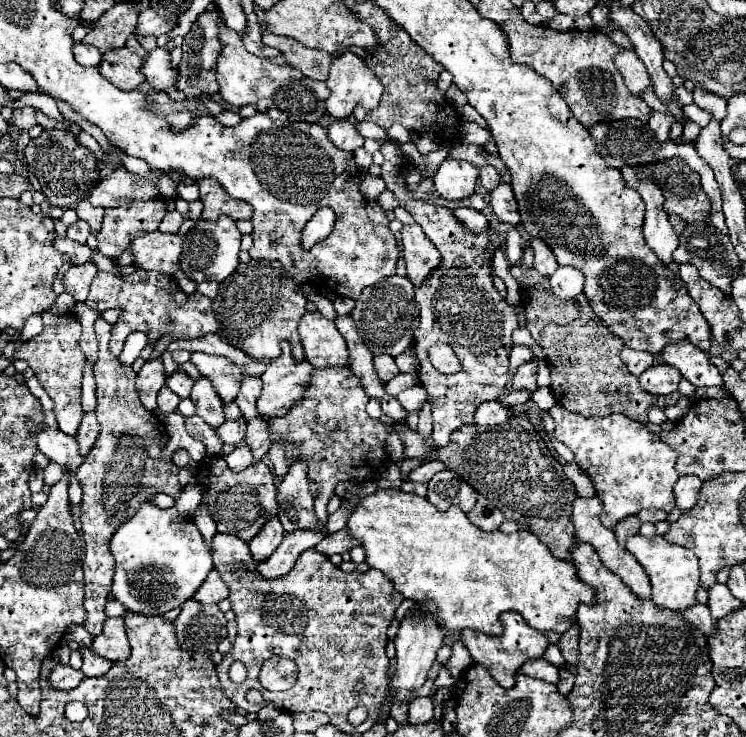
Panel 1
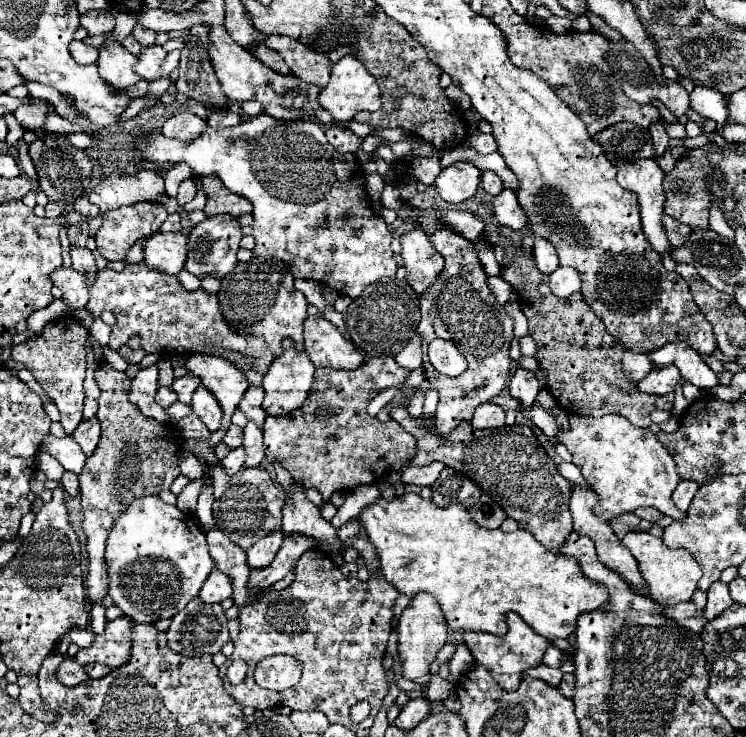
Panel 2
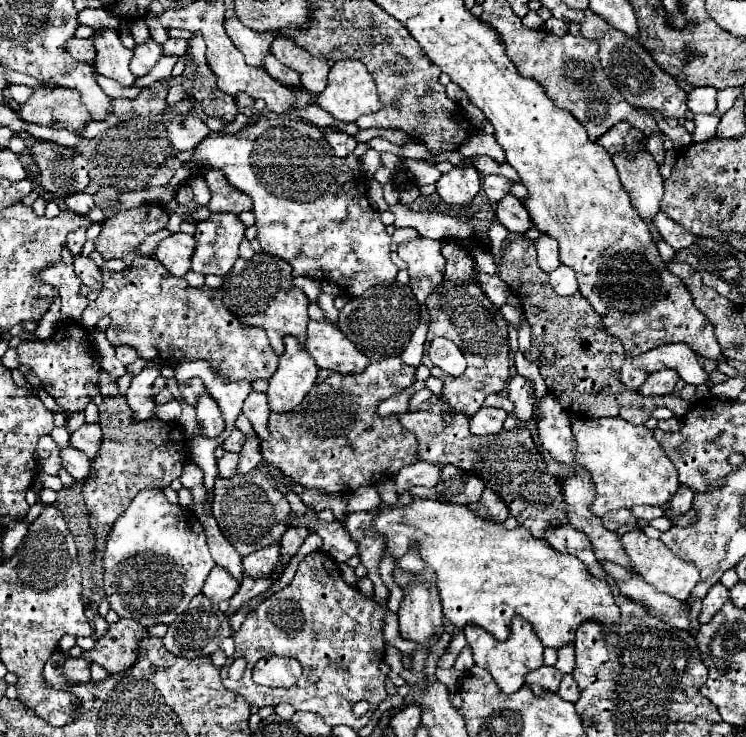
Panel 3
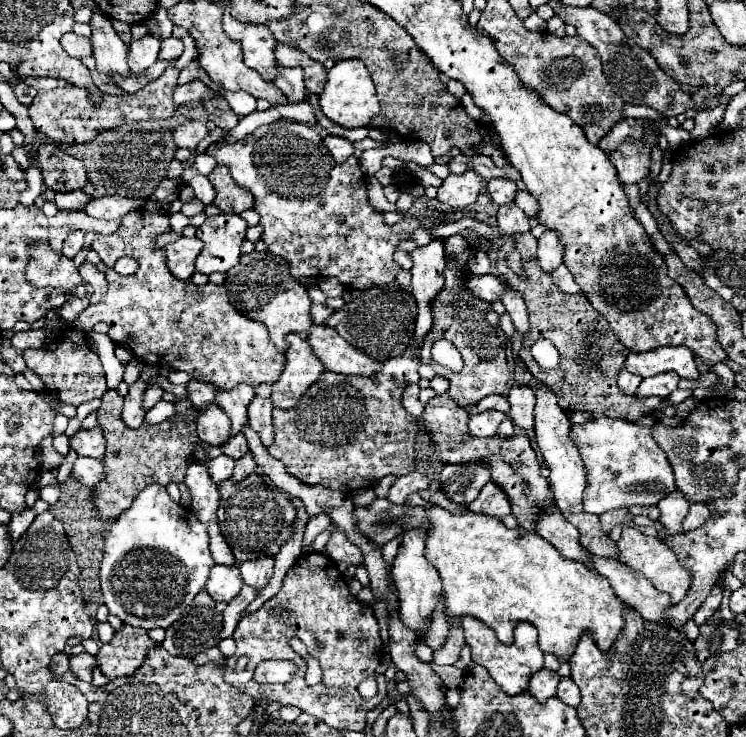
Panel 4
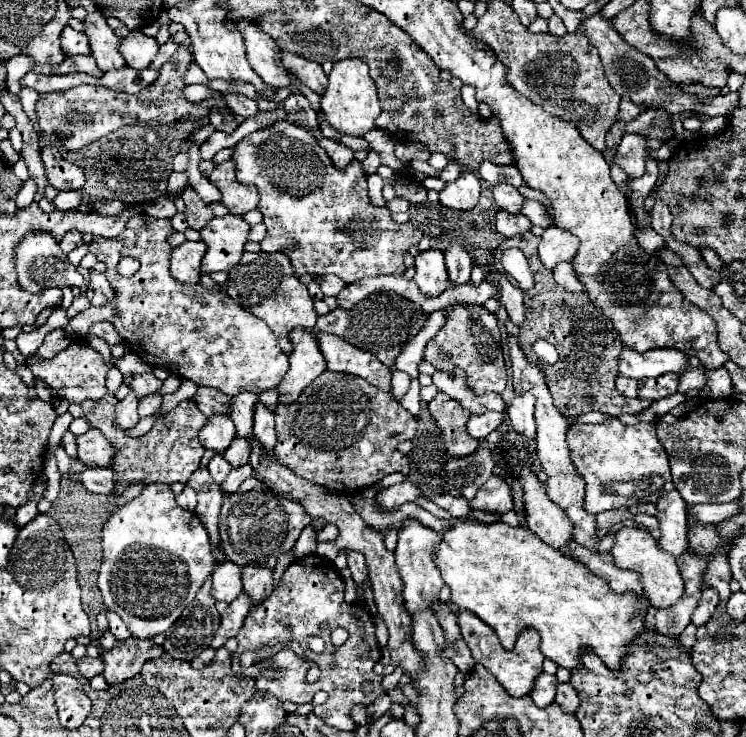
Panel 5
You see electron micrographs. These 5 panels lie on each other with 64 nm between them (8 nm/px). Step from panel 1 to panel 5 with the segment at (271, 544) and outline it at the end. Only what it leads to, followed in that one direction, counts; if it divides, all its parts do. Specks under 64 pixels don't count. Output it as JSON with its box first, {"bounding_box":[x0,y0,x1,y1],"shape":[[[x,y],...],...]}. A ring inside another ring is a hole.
{"bounding_box":[242,566,272,602],"shape":[[[244,566],[242,568],[244,592],[252,596],[254,602],[260,602],[272,594],[272,570],[262,566]]]}

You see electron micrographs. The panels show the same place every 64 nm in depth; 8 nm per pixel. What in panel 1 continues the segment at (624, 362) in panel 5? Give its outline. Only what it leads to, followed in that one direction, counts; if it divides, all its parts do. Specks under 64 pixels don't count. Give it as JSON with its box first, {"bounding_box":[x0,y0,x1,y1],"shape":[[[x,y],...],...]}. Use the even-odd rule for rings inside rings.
{"bounding_box":[660,342,722,386],"shape":[[[676,342],[666,346],[660,356],[666,364],[680,370],[680,374],[694,386],[722,386],[722,374],[710,362],[710,354],[692,346],[690,342]]]}

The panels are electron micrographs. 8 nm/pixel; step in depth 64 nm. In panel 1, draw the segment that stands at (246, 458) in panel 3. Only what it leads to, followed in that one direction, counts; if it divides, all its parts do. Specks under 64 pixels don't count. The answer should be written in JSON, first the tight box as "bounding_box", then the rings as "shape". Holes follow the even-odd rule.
{"bounding_box":[246,416,272,462],"shape":[[[262,416],[250,418],[248,420],[248,430],[246,430],[246,444],[254,450],[254,460],[258,462],[270,448],[272,438],[268,434],[268,420]]]}

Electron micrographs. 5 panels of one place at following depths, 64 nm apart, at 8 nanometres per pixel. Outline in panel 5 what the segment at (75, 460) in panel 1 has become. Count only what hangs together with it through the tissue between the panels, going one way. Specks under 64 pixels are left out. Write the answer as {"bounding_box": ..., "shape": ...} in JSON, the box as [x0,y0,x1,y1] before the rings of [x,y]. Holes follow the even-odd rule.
{"bounding_box":[78,464,116,494],"shape":[[[84,464],[84,470],[78,472],[78,480],[84,484],[86,490],[90,490],[94,494],[110,494],[116,474],[112,472],[112,468]]]}

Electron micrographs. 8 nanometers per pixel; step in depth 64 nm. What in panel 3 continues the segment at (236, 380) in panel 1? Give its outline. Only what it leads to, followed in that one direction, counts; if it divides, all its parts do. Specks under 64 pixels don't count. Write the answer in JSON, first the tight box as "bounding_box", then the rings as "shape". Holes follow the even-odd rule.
{"bounding_box":[176,360,250,434],"shape":[[[196,360],[196,362],[182,362],[182,368],[178,368],[176,380],[184,382],[190,380],[192,376],[198,376],[208,394],[218,402],[222,414],[224,414],[224,434],[228,434],[234,428],[234,420],[236,416],[242,412],[242,402],[246,400],[248,392],[250,392],[250,382],[226,382],[226,378],[220,378],[220,374],[216,374],[216,370],[212,370],[212,366],[208,366],[208,362]]]}

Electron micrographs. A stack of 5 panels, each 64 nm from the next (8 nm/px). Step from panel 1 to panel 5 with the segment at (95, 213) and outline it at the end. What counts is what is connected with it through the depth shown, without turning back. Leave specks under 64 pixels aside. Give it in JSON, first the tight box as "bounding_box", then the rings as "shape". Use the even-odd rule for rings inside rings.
{"bounding_box":[54,190,82,210],"shape":[[[72,190],[72,192],[58,192],[58,196],[54,198],[54,206],[58,210],[76,210],[82,204],[82,194],[80,190]]]}

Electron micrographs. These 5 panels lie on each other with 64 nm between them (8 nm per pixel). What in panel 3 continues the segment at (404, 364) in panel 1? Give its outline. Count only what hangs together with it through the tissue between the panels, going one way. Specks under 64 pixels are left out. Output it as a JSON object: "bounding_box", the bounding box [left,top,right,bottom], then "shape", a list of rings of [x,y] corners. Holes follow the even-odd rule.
{"bounding_box":[400,312,428,368],"shape":[[[422,312],[422,320],[420,326],[416,328],[416,332],[412,334],[412,340],[408,342],[406,350],[400,354],[400,360],[408,366],[418,368],[422,364],[422,354],[424,354],[424,340],[426,340],[426,326],[428,326],[428,316],[426,312]]]}

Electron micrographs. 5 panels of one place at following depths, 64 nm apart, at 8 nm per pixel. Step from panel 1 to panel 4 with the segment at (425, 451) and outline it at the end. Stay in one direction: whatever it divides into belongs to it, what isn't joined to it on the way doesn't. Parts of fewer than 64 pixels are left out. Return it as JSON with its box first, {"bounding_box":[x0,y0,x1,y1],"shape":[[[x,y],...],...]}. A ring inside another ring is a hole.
{"bounding_box":[266,350,420,494],"shape":[[[406,350],[390,362],[382,362],[382,368],[370,376],[342,376],[324,370],[292,410],[274,408],[274,444],[266,448],[268,454],[284,462],[288,474],[300,478],[300,482],[310,486],[322,484],[344,494],[352,494],[360,488],[372,488],[378,484],[376,480],[388,474],[402,476],[416,466],[416,418],[404,410],[402,392],[408,384],[416,384],[420,380],[418,366],[420,360]]]}

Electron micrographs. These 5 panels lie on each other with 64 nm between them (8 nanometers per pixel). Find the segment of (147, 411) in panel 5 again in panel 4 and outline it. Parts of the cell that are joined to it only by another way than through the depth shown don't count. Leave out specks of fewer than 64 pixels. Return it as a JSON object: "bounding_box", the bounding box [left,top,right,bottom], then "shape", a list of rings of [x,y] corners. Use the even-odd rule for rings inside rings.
{"bounding_box":[143,385,164,411],"shape":[[[157,385],[149,387],[144,395],[144,402],[143,402],[144,409],[146,411],[150,410],[150,408],[152,408],[154,404],[156,404],[156,402],[162,400],[163,394],[164,391]]]}

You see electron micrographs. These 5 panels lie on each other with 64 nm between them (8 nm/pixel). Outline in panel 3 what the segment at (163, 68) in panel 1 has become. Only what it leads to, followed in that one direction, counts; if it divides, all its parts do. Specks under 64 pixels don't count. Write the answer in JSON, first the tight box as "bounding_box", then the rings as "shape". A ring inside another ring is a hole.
{"bounding_box":[130,40,162,76],"shape":[[[148,40],[146,44],[138,44],[134,48],[134,58],[130,62],[130,70],[134,76],[146,76],[156,62],[162,58],[162,46],[156,44],[154,40]]]}

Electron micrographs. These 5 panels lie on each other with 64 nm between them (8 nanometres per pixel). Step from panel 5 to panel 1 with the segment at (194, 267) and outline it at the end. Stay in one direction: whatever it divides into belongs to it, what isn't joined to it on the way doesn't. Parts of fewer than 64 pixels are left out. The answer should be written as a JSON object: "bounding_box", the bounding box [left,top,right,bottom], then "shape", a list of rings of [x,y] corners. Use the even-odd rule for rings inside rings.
{"bounding_box":[128,232,182,276],"shape":[[[148,232],[130,242],[128,250],[134,256],[134,264],[142,270],[156,270],[172,276],[178,270],[182,238],[178,234]]]}

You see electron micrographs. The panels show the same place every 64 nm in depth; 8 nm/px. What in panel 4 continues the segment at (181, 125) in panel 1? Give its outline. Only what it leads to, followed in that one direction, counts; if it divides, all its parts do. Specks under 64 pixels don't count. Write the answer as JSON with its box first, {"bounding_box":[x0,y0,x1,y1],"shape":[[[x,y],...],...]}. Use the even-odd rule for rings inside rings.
{"bounding_box":[174,120,208,150],"shape":[[[186,120],[182,126],[178,126],[174,130],[174,142],[178,148],[188,148],[194,150],[206,136],[208,136],[208,128],[198,122],[198,120]]]}

